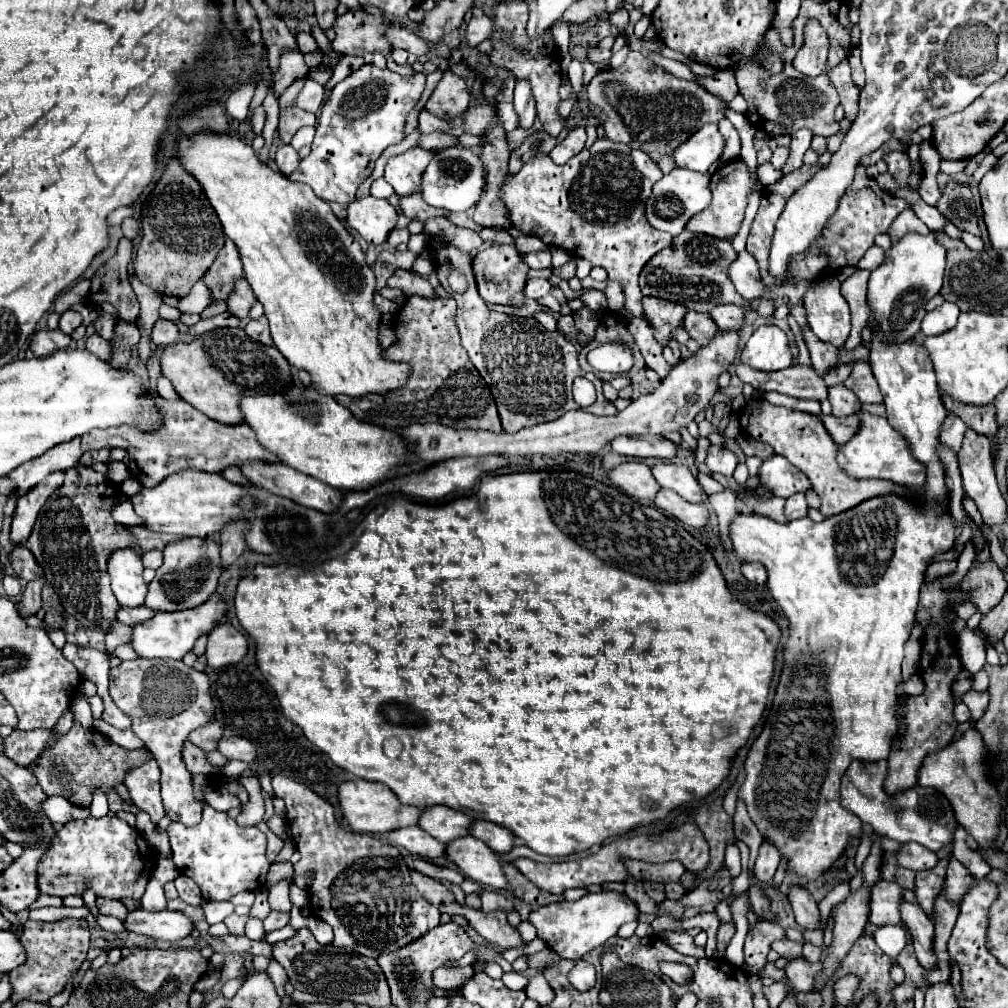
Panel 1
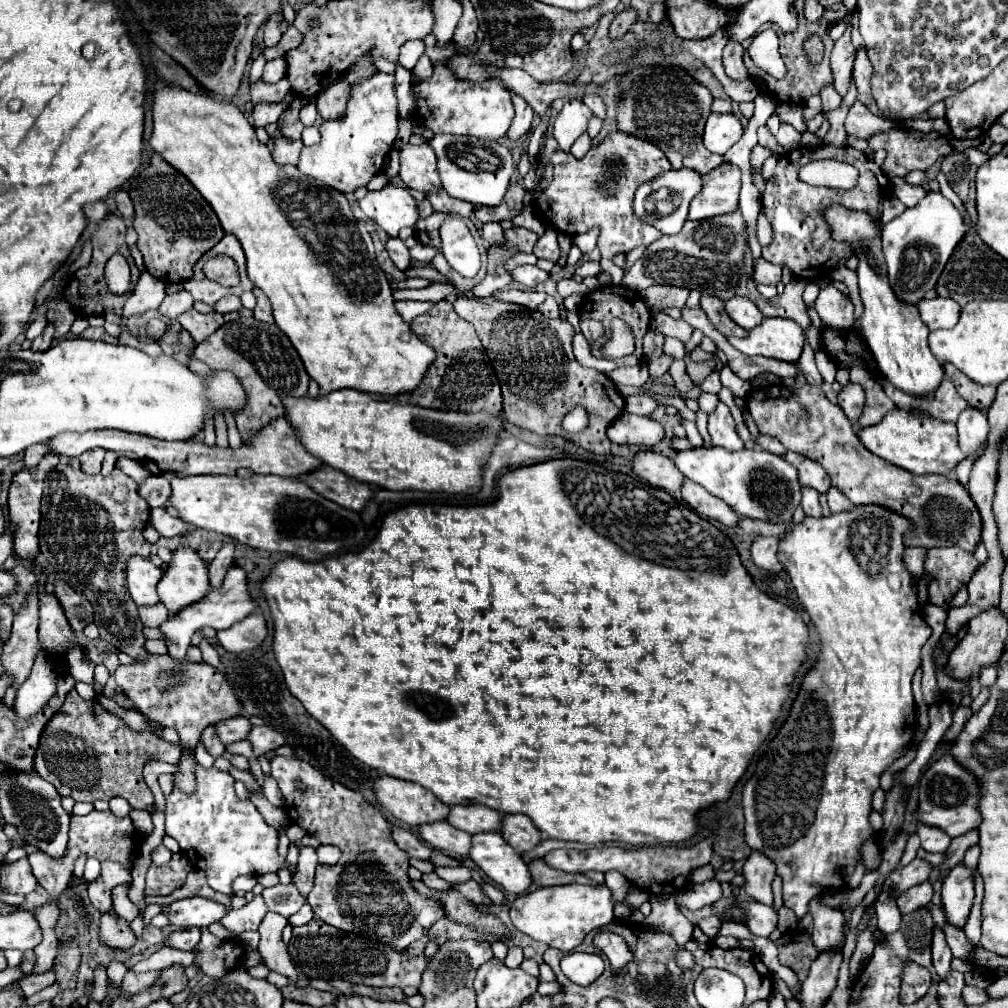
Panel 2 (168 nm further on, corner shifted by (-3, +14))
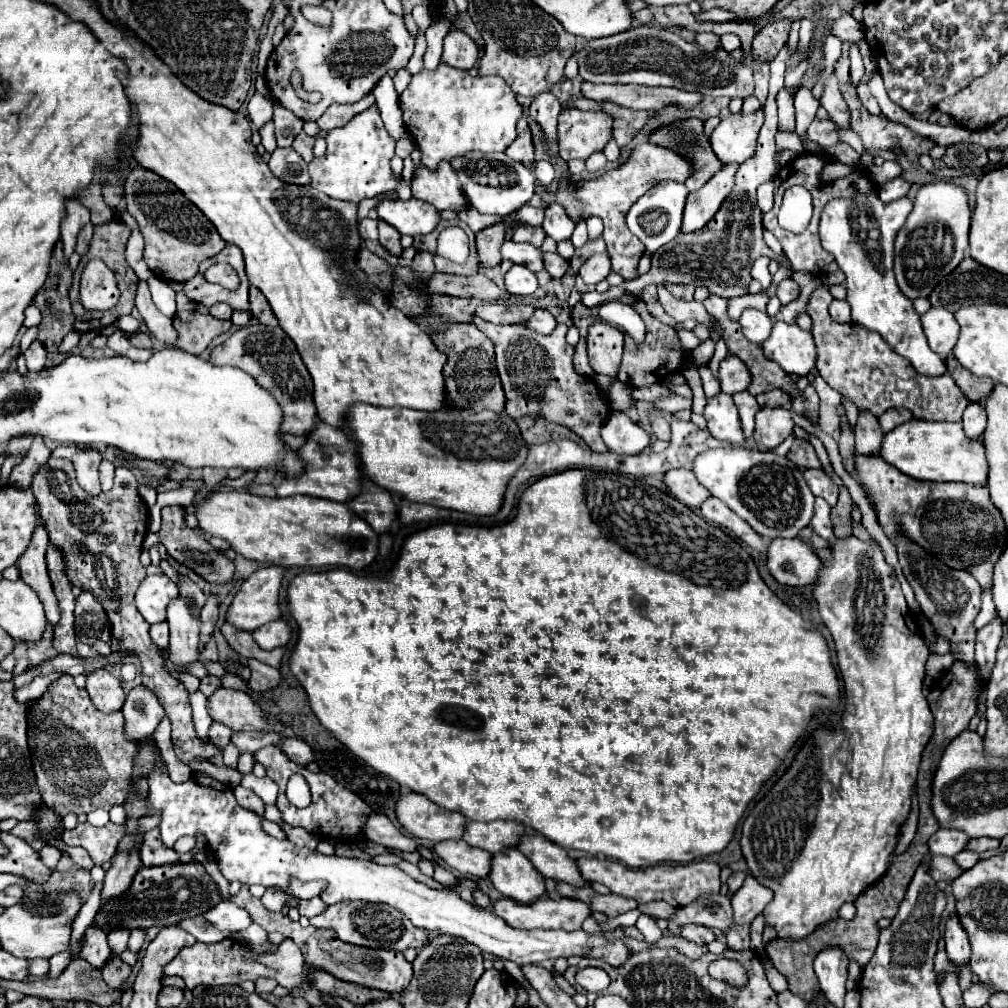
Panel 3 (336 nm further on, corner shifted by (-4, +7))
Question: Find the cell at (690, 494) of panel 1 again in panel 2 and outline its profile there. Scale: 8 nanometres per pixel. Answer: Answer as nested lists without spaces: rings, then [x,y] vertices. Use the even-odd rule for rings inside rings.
[[[719,446],[711,448],[693,448],[677,452],[673,458],[677,468],[683,472],[685,478],[701,484],[707,492],[713,496],[725,500],[737,514],[753,518],[753,520],[765,520],[765,522],[791,522],[795,508],[801,504],[801,484],[797,482],[797,470],[781,456],[765,452],[765,450],[741,450],[741,452],[729,452]]]

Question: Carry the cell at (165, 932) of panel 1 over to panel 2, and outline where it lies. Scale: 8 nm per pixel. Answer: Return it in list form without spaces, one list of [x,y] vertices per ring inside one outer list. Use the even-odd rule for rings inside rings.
[[[183,898],[167,906],[165,914],[173,926],[179,928],[207,928],[213,922],[219,922],[229,910],[209,898]]]

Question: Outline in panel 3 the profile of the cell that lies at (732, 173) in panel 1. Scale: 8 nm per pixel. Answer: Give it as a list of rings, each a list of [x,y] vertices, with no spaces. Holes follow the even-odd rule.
[[[738,163],[724,165],[704,187],[688,195],[682,231],[698,231],[698,227],[704,227],[716,215],[716,211],[734,187],[736,169]]]

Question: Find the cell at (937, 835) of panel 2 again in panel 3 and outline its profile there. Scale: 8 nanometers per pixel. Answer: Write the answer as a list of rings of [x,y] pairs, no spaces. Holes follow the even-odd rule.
[[[938,829],[930,841],[930,853],[932,855],[944,855],[944,857],[954,857],[956,853],[960,853],[970,837],[966,837],[962,831],[954,831],[954,829]]]

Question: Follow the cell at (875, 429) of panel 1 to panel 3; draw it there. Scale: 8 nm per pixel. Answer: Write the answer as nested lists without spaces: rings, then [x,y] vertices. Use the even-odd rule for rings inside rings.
[[[910,419],[882,437],[878,455],[904,475],[920,481],[960,481],[972,485],[986,483],[988,463],[984,457],[984,445],[978,439],[966,439],[960,423]]]

